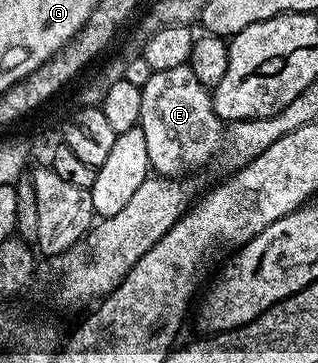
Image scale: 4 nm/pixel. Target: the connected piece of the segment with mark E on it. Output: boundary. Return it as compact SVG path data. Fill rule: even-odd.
M187 65L153 71L150 81L140 88L142 117L139 127L146 133L148 165L155 174L184 177L195 167L204 167L212 154L221 150L226 139L225 120L218 117L212 104L212 91L194 77Z

